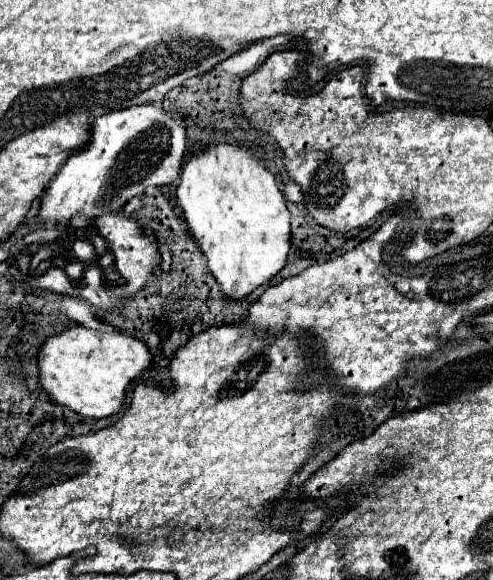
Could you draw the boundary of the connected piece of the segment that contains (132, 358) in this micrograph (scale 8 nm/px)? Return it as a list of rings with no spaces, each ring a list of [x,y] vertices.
[[[68,326],[46,338],[38,350],[40,386],[60,406],[66,406],[86,418],[106,418],[118,414],[124,404],[124,390],[132,378],[150,366],[152,354],[146,344],[124,332],[88,330]]]

